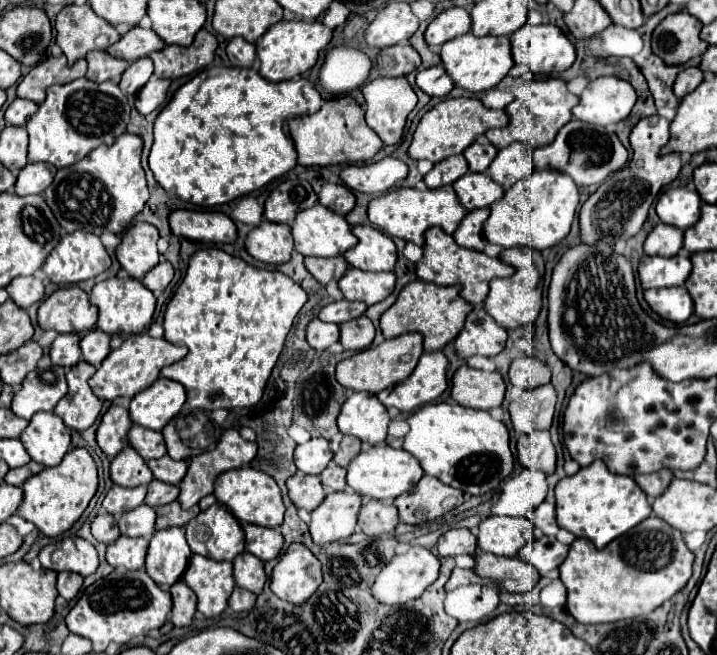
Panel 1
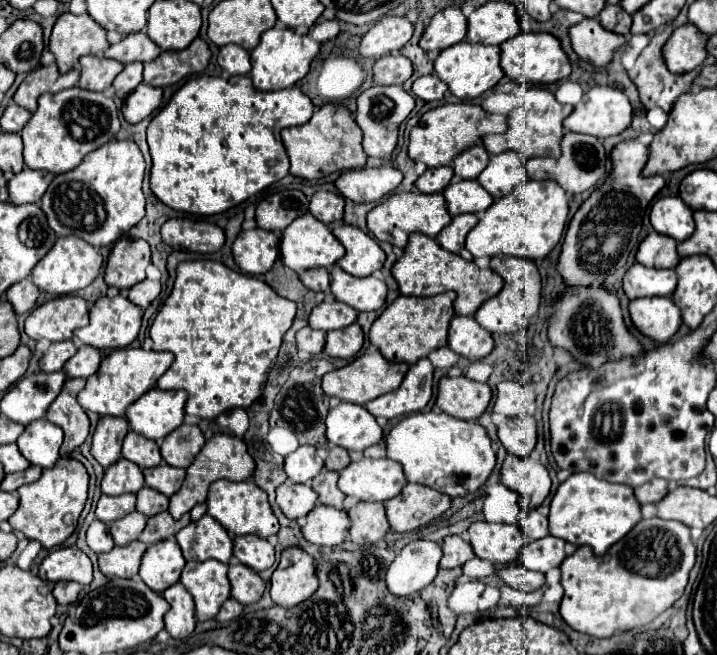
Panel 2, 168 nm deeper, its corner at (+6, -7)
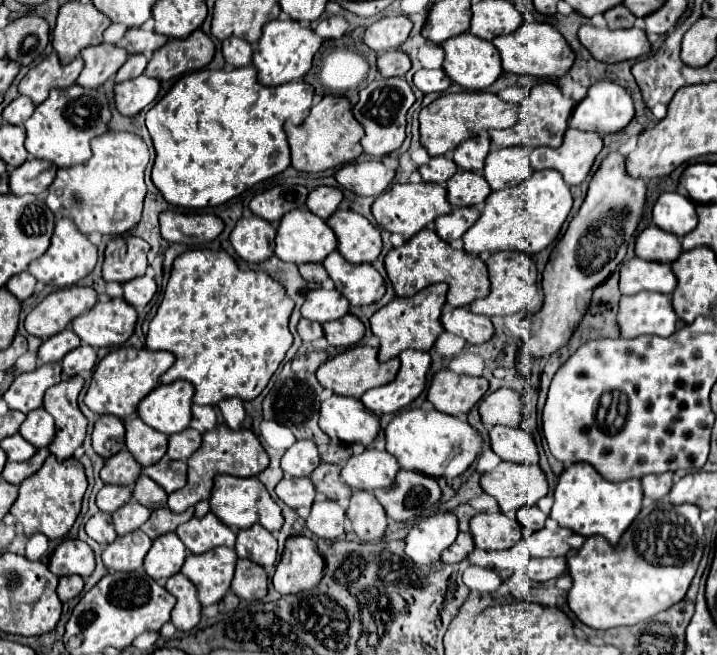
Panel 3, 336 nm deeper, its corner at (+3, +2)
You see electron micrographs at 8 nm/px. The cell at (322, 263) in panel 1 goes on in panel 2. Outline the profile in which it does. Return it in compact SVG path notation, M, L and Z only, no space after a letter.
M314 268L300 274L302 284L312 292L326 292L330 288L330 272L328 268Z

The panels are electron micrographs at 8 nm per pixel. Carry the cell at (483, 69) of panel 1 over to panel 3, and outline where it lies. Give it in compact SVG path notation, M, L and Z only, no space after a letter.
M463 33L459 37L453 37L453 39L443 41L441 47L445 49L443 71L447 73L447 77L451 81L459 83L461 87L465 87L469 91L483 91L483 89L487 89L503 73L499 51L495 49L495 45L491 41L479 39L479 37L471 35L471 33Z

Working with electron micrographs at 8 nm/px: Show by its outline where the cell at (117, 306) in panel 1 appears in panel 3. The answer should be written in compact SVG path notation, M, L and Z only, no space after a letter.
M123 297L107 303L97 303L87 313L71 321L71 329L77 333L81 343L89 347L115 347L123 345L135 329L137 313L125 303Z

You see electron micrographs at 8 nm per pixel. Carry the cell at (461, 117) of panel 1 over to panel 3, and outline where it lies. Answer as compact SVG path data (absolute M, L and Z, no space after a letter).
M463 91L453 95L441 95L431 105L423 107L419 113L419 131L421 131L421 145L429 151L431 157L451 153L461 141L477 135L481 129L507 129L517 123L519 105L507 103L499 99L495 93L489 91Z

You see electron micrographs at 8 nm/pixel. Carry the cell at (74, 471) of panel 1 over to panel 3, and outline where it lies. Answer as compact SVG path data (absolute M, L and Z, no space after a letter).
M41 447L29 461L23 461L23 463L9 461L3 469L3 479L13 485L19 485L19 497L11 507L11 513L23 525L23 533L27 537L35 533L43 533L49 539L59 539L67 535L67 531L71 529L71 525L75 523L81 511L81 499L87 489L83 465L75 457L57 461L53 455L49 455L47 447Z

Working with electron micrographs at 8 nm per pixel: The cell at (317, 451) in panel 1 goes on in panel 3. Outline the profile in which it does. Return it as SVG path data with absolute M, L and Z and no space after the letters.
M295 441L281 457L283 473L291 477L307 477L321 463L313 441Z

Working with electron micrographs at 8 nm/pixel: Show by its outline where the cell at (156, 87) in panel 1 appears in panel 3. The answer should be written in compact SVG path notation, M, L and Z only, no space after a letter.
M139 75L135 79L117 83L115 85L115 109L121 115L133 117L141 109L151 105L157 99L157 93L159 93L159 81L147 75Z

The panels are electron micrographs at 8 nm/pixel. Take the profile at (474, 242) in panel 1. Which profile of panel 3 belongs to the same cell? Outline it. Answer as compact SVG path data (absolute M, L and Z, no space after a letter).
M457 207L451 213L435 219L435 233L443 241L459 239L479 219L479 215L481 213L477 211L477 207Z

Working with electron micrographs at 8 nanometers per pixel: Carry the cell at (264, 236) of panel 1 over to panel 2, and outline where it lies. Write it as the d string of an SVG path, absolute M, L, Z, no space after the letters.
M244 230L238 234L232 252L236 264L248 274L264 274L278 258L280 238L268 230Z

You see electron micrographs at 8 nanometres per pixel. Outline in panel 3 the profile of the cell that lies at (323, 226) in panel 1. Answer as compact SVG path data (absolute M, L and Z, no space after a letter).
M295 209L283 215L277 235L275 235L275 255L287 263L303 265L303 263L321 263L331 251L337 249L337 237L331 227L313 215L309 209Z

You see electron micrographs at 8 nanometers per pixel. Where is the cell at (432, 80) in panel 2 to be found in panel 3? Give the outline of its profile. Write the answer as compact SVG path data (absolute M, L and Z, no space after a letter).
M419 69L413 77L413 83L423 93L443 93L451 85L451 79L441 69Z

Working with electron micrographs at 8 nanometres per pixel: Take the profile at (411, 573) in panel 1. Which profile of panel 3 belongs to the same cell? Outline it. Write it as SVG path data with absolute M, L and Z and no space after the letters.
M453 511L435 513L409 531L405 553L419 565L437 563L441 553L457 539L457 533L459 523Z

